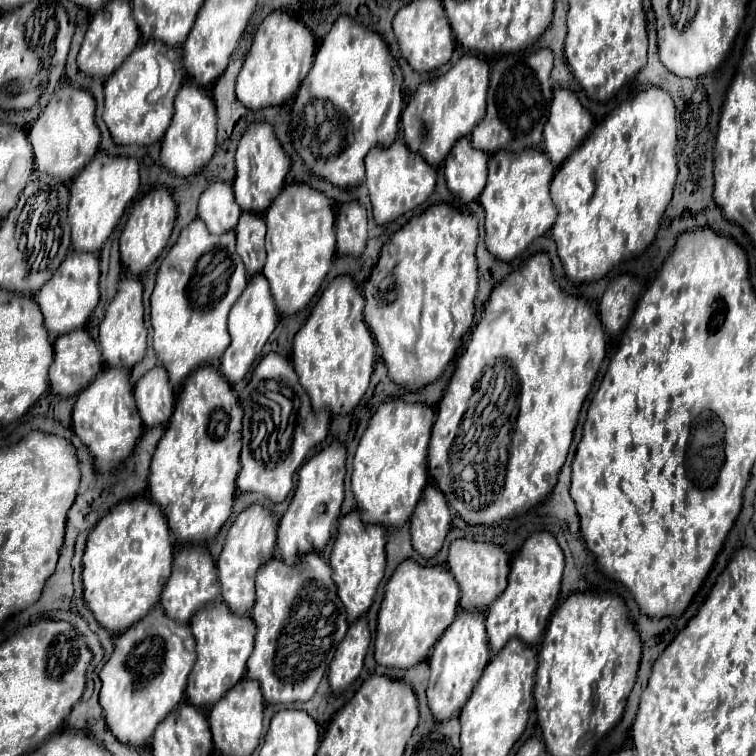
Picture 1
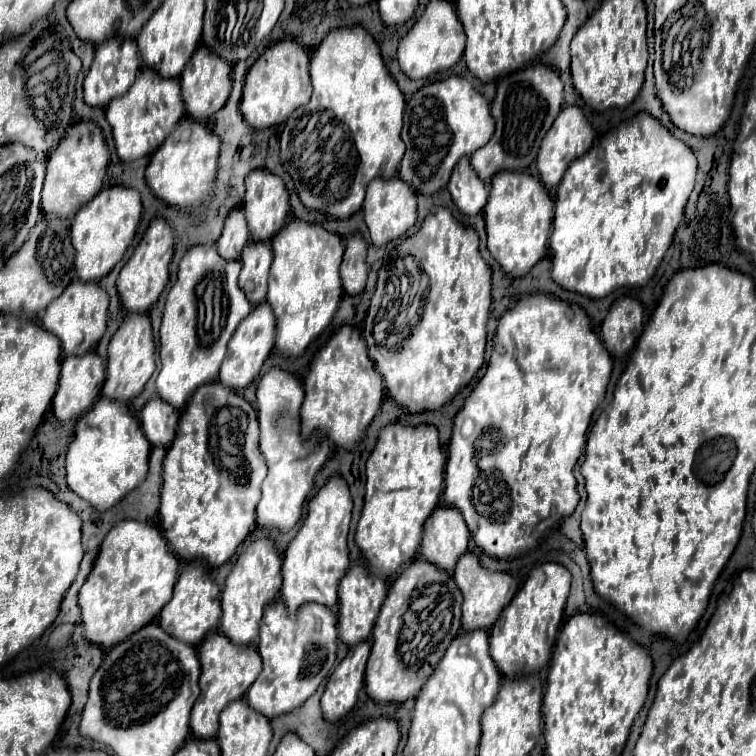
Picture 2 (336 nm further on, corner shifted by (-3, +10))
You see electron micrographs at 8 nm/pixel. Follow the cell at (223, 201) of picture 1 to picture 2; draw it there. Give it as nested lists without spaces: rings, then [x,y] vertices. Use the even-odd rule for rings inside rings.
[[[242,209],[230,211],[230,217],[224,223],[222,237],[216,243],[216,249],[218,249],[220,257],[224,257],[226,261],[240,259],[242,249],[248,241],[250,241],[250,233],[248,233],[248,225],[246,225]]]

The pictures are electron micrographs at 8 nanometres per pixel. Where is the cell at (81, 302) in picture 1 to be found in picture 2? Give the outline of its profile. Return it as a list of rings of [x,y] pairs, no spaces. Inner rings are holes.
[[[74,281],[46,309],[46,313],[42,317],[42,325],[60,339],[60,347],[66,357],[94,351],[98,341],[106,333],[106,327],[108,327],[108,295],[94,281],[90,281],[90,283],[88,281]]]

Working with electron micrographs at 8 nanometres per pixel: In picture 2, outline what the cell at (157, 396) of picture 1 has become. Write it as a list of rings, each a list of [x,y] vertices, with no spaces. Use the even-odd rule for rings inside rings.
[[[154,397],[146,403],[146,407],[140,413],[142,431],[146,433],[146,439],[150,445],[162,445],[168,447],[176,435],[178,427],[178,413],[174,407],[170,407],[160,397]]]

